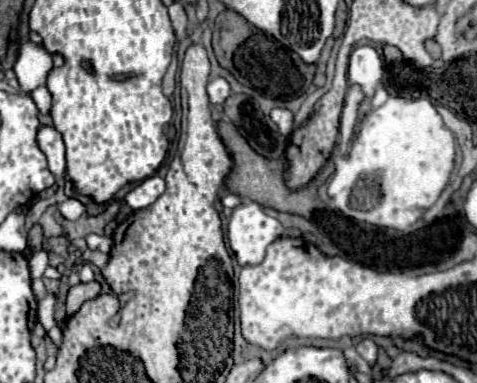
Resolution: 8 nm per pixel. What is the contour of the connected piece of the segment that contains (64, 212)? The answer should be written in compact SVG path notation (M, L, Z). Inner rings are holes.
M72 197L72 199L66 199L64 203L60 203L60 205L58 205L58 211L60 211L60 215L62 215L64 219L76 221L76 219L84 213L84 205L82 205L76 197Z

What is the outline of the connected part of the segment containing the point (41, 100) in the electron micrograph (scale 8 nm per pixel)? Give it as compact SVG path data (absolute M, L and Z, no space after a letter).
M38 87L38 89L34 89L30 95L32 95L34 103L38 105L40 113L42 113L42 115L48 115L48 113L50 113L50 101L52 101L48 89L46 89L46 87Z

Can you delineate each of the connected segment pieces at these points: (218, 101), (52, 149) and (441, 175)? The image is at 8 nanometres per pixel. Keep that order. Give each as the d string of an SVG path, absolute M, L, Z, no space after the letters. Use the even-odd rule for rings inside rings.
M218 77L208 83L208 97L212 105L222 105L230 95L230 85L224 77Z
M42 125L40 131L38 131L38 145L44 151L44 155L48 157L50 173L56 179L64 179L66 177L66 159L64 159L62 135L54 127L44 127Z
M390 97L382 107L374 109L374 111L366 117L366 121L364 121L364 125L362 125L362 133L354 139L348 157L340 163L336 175L330 177L330 183L328 183L328 195L330 195L330 199L332 199L332 204L329 209L339 211L349 219L376 225L378 229L387 229L380 227L388 227L388 229L396 229L398 233L406 233L406 235L408 235L408 233L414 233L414 231L418 231L418 229L414 228L414 225L420 223L424 213L436 203L436 199L440 197L440 193L442 193L444 187L448 185L448 181L450 181L450 177L452 177L452 171L454 171L454 159L456 159L456 141L454 141L454 135L444 127L442 117L438 115L436 107L432 105L432 101L430 101L428 97L418 97L418 99Z

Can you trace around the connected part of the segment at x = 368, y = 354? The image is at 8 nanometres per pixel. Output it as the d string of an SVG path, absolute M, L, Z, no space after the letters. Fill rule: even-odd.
M364 339L364 341L360 341L360 343L356 345L356 351L370 363L370 367L374 367L376 357L378 357L378 347L374 345L372 339Z

